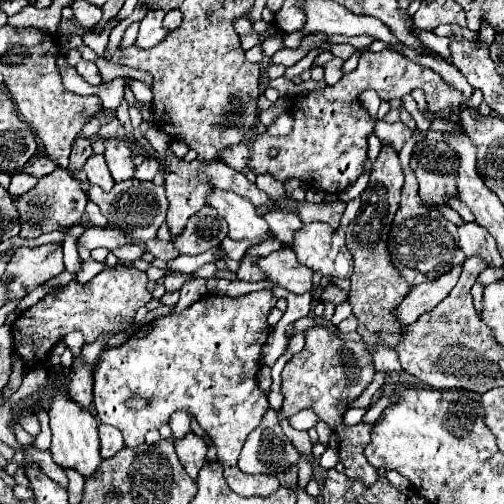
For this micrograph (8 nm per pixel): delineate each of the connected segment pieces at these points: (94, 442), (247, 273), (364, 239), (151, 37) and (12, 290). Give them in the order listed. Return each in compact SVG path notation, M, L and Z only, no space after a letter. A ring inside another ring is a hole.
M55 382L55 396L53 396L53 404L49 410L49 418L51 418L51 432L53 432L53 442L51 442L51 456L53 462L57 466L61 466L63 470L73 468L77 470L83 478L91 478L95 476L99 464L101 464L101 454L99 454L99 434L97 434L97 420L93 414L89 414L87 410L83 410L81 406L73 404L73 400L67 398L65 390L59 390L57 382Z
M245 254L241 258L241 266L237 270L239 280L243 280L243 282L259 282L259 280L267 278L267 274L257 266L257 258L259 256L253 256L253 254Z
M383 146L373 164L371 182L367 190L361 194L361 208L347 228L347 248L355 262L355 272L351 276L349 304L359 320L357 332L363 336L367 346L387 346L391 350L397 348L403 332L407 330L407 324L401 324L397 320L395 310L413 288L411 284L407 284L405 278L399 276L397 268L391 264L391 256L387 250L389 228L393 224L395 212L399 210L403 180L405 180L403 170L395 150Z
M171 8L147 12L147 16L141 20L139 36L137 36L137 42L135 42L139 48L153 48L157 42L161 42L169 34L169 30L163 28L163 18L165 18L167 10L171 10Z
M51 242L39 248L17 248L3 274L3 282L9 294L5 302L23 298L33 288L59 276L63 270L61 242Z

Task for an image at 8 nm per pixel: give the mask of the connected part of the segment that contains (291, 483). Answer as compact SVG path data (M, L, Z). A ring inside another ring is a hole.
M273 408L267 410L267 414L263 416L261 424L247 436L245 446L239 454L239 470L247 472L247 474L271 474L279 478L279 484L283 488L295 490L297 488L297 472L299 472L299 454L295 450L295 446L291 444L289 438L285 438L283 430L281 430L281 422L277 418L277 412Z

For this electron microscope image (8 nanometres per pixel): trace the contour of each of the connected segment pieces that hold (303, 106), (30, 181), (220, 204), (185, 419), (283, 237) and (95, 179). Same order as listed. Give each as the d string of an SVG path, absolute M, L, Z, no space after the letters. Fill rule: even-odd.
M363 52L357 68L353 72L343 74L343 78L337 84L327 86L323 90L299 92L287 110L293 116L291 134L283 138L259 134L251 144L253 148L247 166L255 174L271 174L281 182L285 182L287 178L299 178L309 188L339 194L341 190L351 186L363 174L365 168L367 136L371 136L375 130L375 118L361 106L359 94L371 86L377 86L377 94L387 102L403 98L405 94L411 94L415 88L421 88L425 92L429 114L457 110L465 102L461 92L445 84L439 74L401 56L399 52ZM271 148L279 150L277 158L269 158Z
M11 174L11 186L9 186L9 194L11 196L21 196L25 192L29 192L31 188L37 186L37 178L29 176L29 174Z
M213 190L205 198L209 206L213 206L229 224L229 238L233 240L253 240L267 232L267 224L263 218L255 214L255 206L235 192Z
M175 412L175 414L171 416L171 420L169 420L169 426L171 426L171 432L173 432L171 440L177 442L177 440L181 440L183 436L187 436L187 434L189 434L189 424L191 424L189 412Z
M269 212L265 214L265 220L269 224L269 230L275 234L275 238L289 246L293 246L293 236L303 226L303 222L289 212Z
M93 154L87 164L85 164L85 172L87 172L87 178L89 178L89 184L97 184L101 186L103 190L108 192L113 188L113 178L111 178L111 172L105 161L103 154Z

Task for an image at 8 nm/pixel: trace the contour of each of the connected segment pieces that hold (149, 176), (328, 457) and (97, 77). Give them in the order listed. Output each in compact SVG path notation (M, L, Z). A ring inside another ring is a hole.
M143 160L143 164L137 166L135 178L137 180L153 180L153 176L157 174L157 170L159 170L159 164L155 160Z
M328 448L319 458L319 464L324 470L334 468L338 462L337 449Z
M81 60L81 62L77 64L77 72L83 76L85 82L89 82L89 84L93 84L93 86L99 86L99 84L101 84L101 74L99 74L99 70L97 70L97 66L95 66L93 62Z

